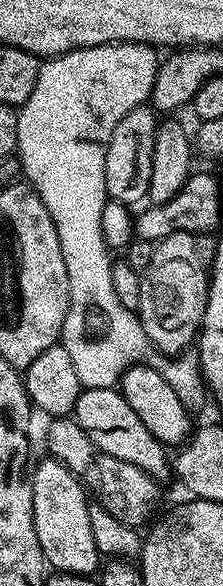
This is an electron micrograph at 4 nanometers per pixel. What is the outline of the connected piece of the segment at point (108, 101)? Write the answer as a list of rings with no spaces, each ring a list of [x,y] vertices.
[[[104,43],[98,47],[84,47],[78,51],[68,51],[65,55],[49,57],[41,63],[39,69],[39,77],[35,81],[35,89],[31,89],[31,97],[27,97],[27,101],[17,111],[17,120],[19,121],[19,141],[17,142],[16,158],[21,161],[21,174],[31,184],[34,191],[43,201],[43,205],[47,205],[47,213],[51,213],[51,221],[55,223],[55,233],[59,233],[59,249],[63,249],[63,265],[67,265],[67,277],[69,278],[69,304],[67,305],[67,317],[63,321],[63,329],[59,340],[60,346],[67,349],[67,354],[71,357],[71,362],[75,364],[75,373],[79,373],[79,381],[82,388],[87,387],[111,387],[116,388],[121,381],[121,374],[128,367],[136,367],[144,364],[147,360],[148,366],[153,367],[162,377],[171,385],[171,389],[175,389],[175,397],[179,397],[179,401],[185,406],[186,411],[196,413],[205,407],[205,395],[207,399],[207,388],[205,386],[205,378],[201,375],[201,353],[197,349],[186,349],[182,353],[172,357],[162,357],[160,354],[153,353],[150,359],[145,359],[151,352],[151,344],[144,332],[143,325],[138,319],[137,311],[127,309],[119,297],[115,294],[115,285],[111,281],[111,273],[113,272],[114,260],[109,259],[111,249],[103,241],[103,205],[107,202],[105,194],[105,162],[107,161],[107,149],[111,141],[111,133],[115,133],[115,125],[119,125],[119,121],[123,121],[123,117],[127,117],[127,113],[131,113],[131,109],[138,107],[137,99],[133,99],[136,95],[148,92],[155,85],[155,73],[157,72],[157,64],[159,55],[156,50],[148,43]]]

